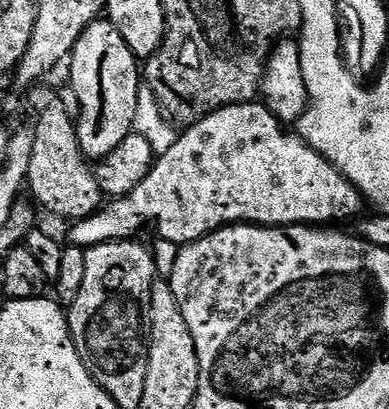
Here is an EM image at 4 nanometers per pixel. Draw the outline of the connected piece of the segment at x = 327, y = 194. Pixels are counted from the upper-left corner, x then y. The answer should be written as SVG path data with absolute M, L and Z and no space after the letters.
M247 103L245 105L229 105L220 111L212 111L206 117L199 117L198 121L192 125L187 125L178 133L176 143L168 151L162 153L150 168L149 175L141 181L138 187L122 198L115 198L107 202L101 209L91 216L73 222L68 228L68 239L81 250L87 250L94 245L102 245L104 242L127 241L139 236L138 233L146 226L156 224L159 235L166 241L174 244L174 247L191 245L193 241L199 241L210 233L215 233L218 229L223 229L225 225L272 225L281 227L283 225L313 225L315 227L325 226L327 223L342 223L345 217L357 218L363 212L364 198L359 193L358 188L352 184L328 159L324 159L302 140L297 132L288 131L287 126L274 117L272 111L262 103Z

